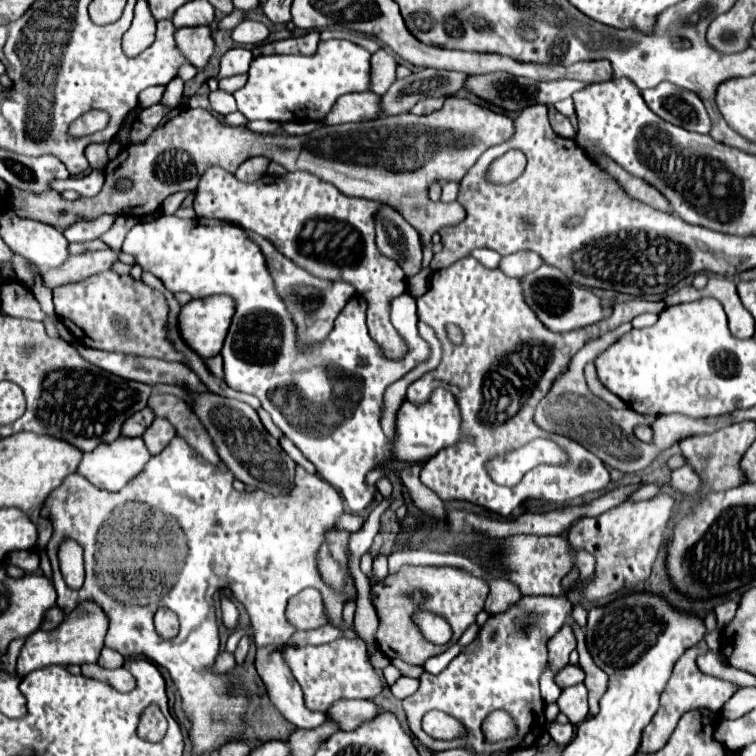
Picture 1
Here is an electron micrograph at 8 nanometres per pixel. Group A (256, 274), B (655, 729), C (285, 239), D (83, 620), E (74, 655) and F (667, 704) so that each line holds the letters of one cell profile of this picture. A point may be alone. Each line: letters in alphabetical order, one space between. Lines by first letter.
A
B F
C
D E

